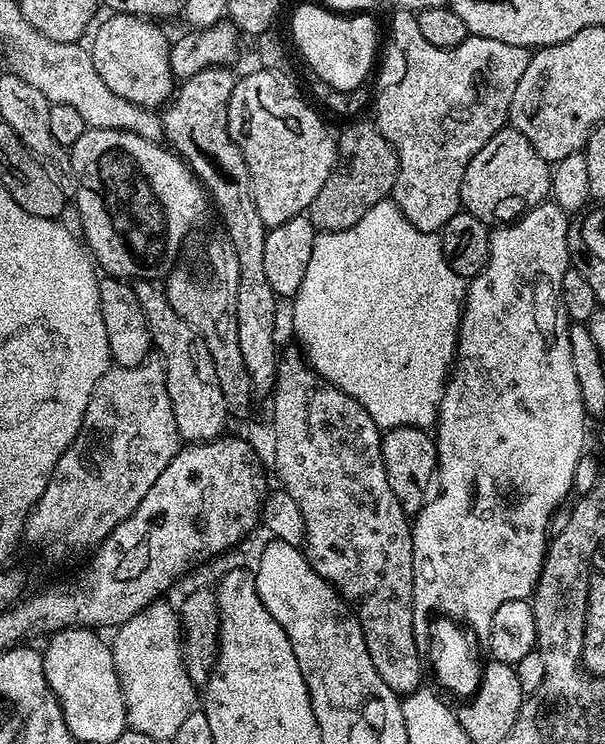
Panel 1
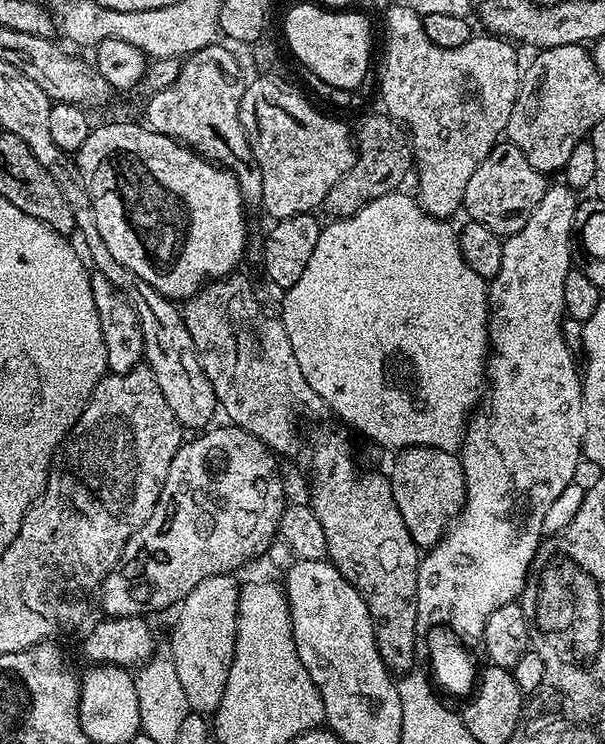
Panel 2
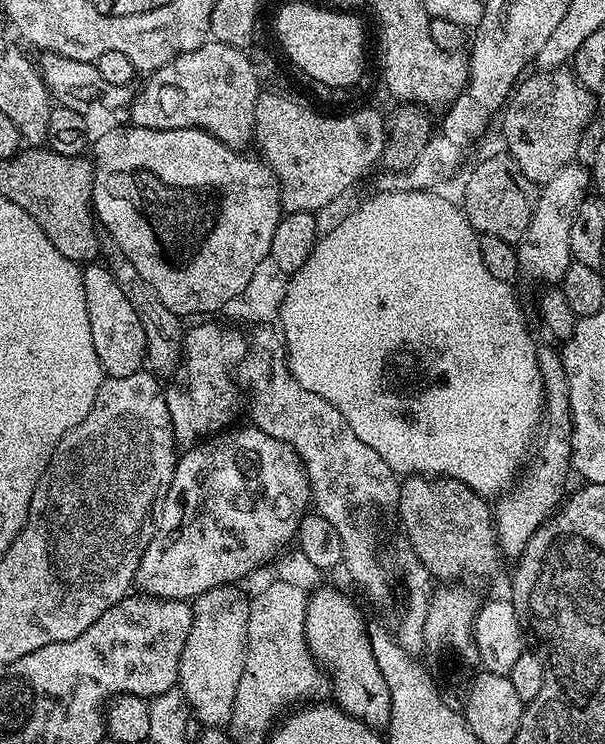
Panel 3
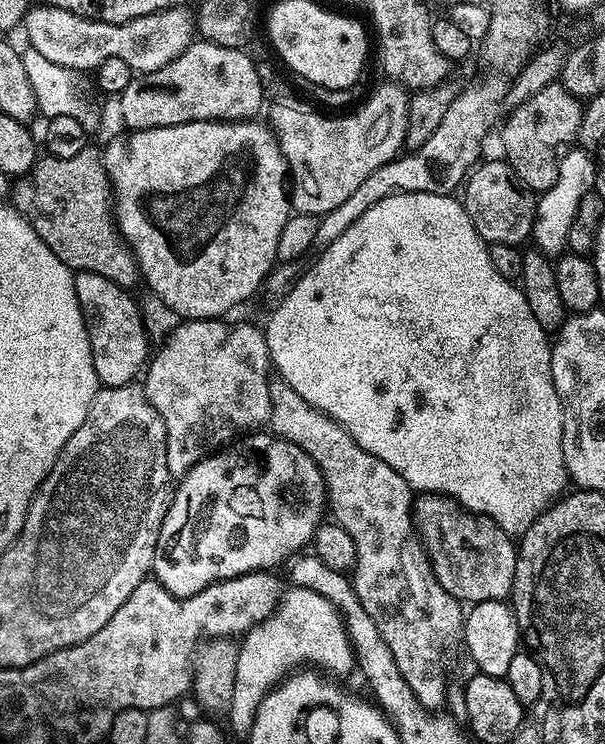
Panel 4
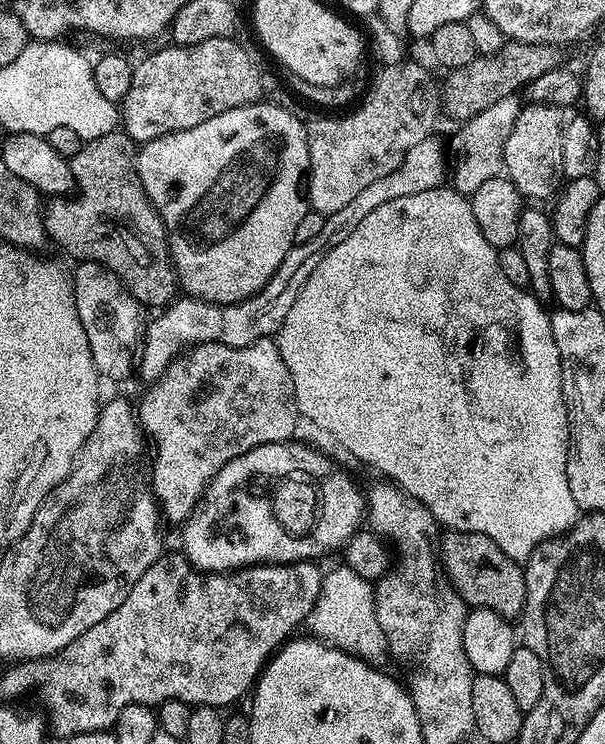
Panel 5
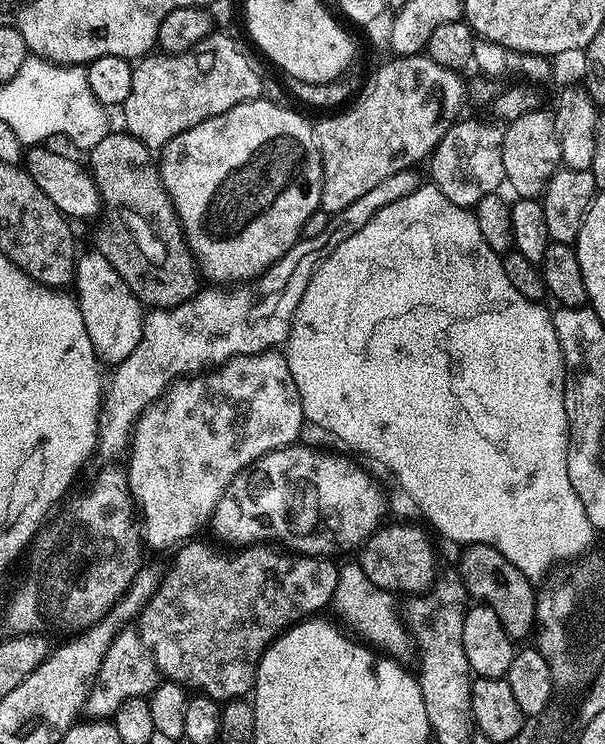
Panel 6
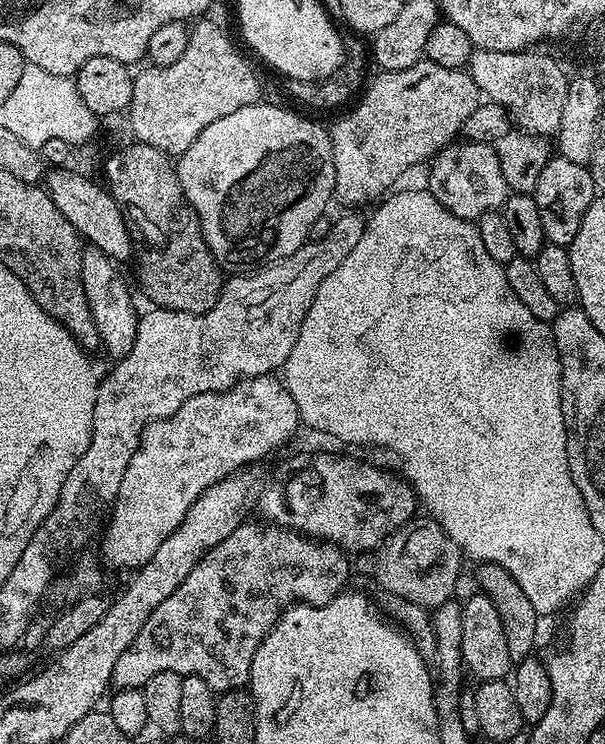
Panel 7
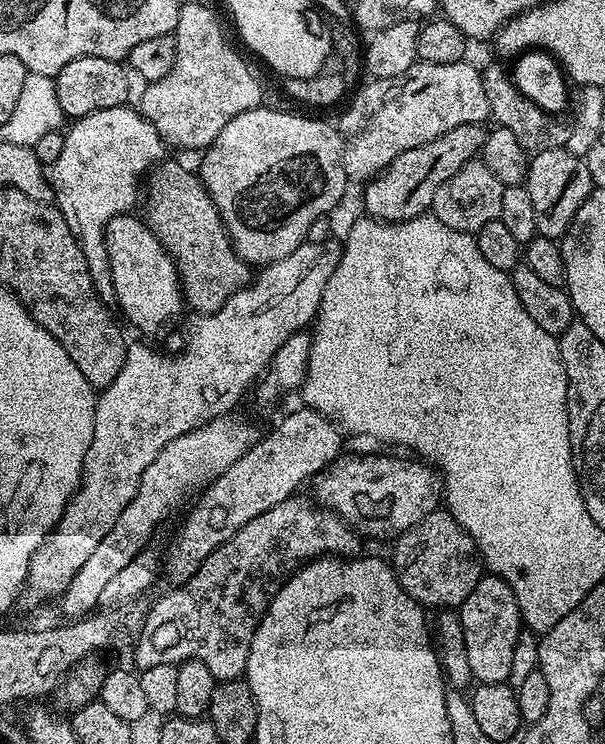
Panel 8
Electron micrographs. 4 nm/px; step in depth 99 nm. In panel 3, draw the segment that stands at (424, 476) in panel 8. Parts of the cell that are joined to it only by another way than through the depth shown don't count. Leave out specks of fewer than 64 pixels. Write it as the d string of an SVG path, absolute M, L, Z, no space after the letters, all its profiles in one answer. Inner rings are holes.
M254 426L247 427L233 427L231 430L225 430L211 438L205 439L203 442L189 447L185 451L188 453L185 456L183 453L177 459L172 485L164 499L164 507L160 509L156 518L156 532L150 538L150 542L142 554L140 565L136 571L134 584L143 595L151 596L157 600L186 600L192 602L197 596L206 594L208 590L214 590L215 587L235 585L240 582L243 576L248 576L251 572L258 571L263 564L271 565L276 557L295 541L296 531L302 522L302 518L309 511L312 498L312 487L308 481L304 463L298 458L298 454L294 449L286 446L286 442L278 442L278 438L270 438L270 434L266 434Z

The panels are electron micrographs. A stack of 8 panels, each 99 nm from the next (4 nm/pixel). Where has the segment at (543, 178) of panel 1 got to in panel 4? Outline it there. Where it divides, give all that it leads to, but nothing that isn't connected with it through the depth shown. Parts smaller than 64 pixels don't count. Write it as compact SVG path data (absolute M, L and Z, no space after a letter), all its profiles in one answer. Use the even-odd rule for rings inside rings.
M503 159L486 160L477 163L469 171L462 188L462 193L464 192L462 203L470 214L470 222L474 222L478 234L489 246L494 244L523 245L532 234L537 197L531 188L524 187L524 183L516 177L512 167Z

